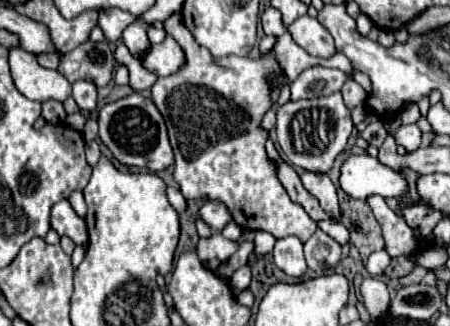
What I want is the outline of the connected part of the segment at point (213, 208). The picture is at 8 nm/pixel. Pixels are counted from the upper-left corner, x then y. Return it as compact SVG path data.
M206 200L200 206L200 218L210 226L210 228L218 228L222 230L226 226L226 222L230 220L230 212L226 210L226 206L222 206L222 202L210 202Z

